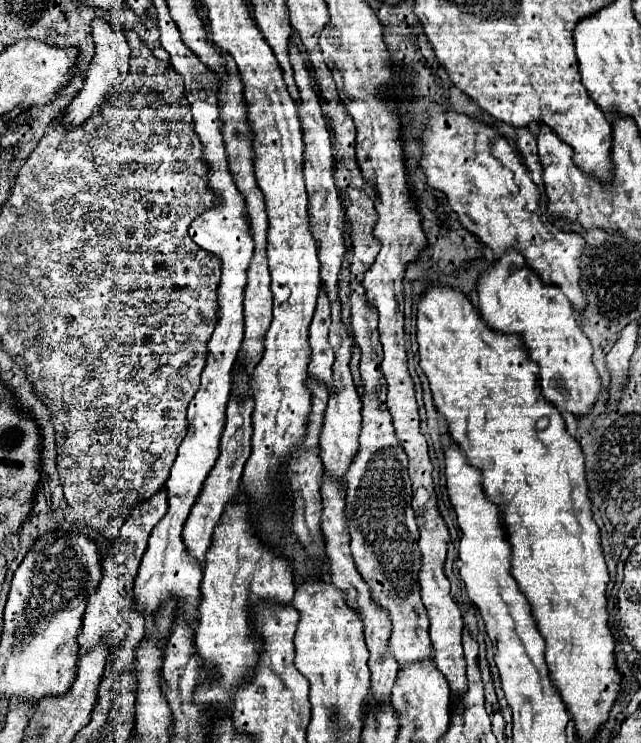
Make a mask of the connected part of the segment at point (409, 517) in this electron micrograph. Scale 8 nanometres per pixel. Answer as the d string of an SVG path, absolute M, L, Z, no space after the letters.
M361 273L351 277L351 323L353 323L353 333L355 333L355 343L361 349L361 379L365 393L361 395L363 401L363 429L361 429L361 447L359 453L355 455L355 461L351 469L347 471L347 491L345 491L345 515L347 515L347 527L349 527L349 537L351 537L351 553L357 565L357 571L365 579L365 583L371 589L371 599L383 607L389 613L389 619L393 623L393 631L389 637L389 653L397 659L399 667L407 663L419 663L429 657L433 657L433 643L429 639L429 619L427 611L421 603L421 591L419 591L419 569L421 569L421 551L417 551L417 519L415 511L411 507L411 481L407 475L407 455L401 449L393 423L391 423L391 413L385 403L387 395L387 383L381 373L381 341L379 341L379 331L377 331L377 309L367 301L365 297L365 287L363 287L363 277Z

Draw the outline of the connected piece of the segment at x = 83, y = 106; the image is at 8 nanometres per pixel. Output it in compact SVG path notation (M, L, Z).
M93 19L91 35L93 35L93 41L95 41L95 55L93 55L93 61L87 67L87 77L85 77L83 89L77 93L77 97L67 107L65 123L71 125L71 127L77 127L85 119L89 119L95 113L95 109L103 103L103 99L111 91L111 87L119 85L129 73L131 47L129 47L125 35L121 31L113 31L113 27L109 23L105 23L105 19Z

